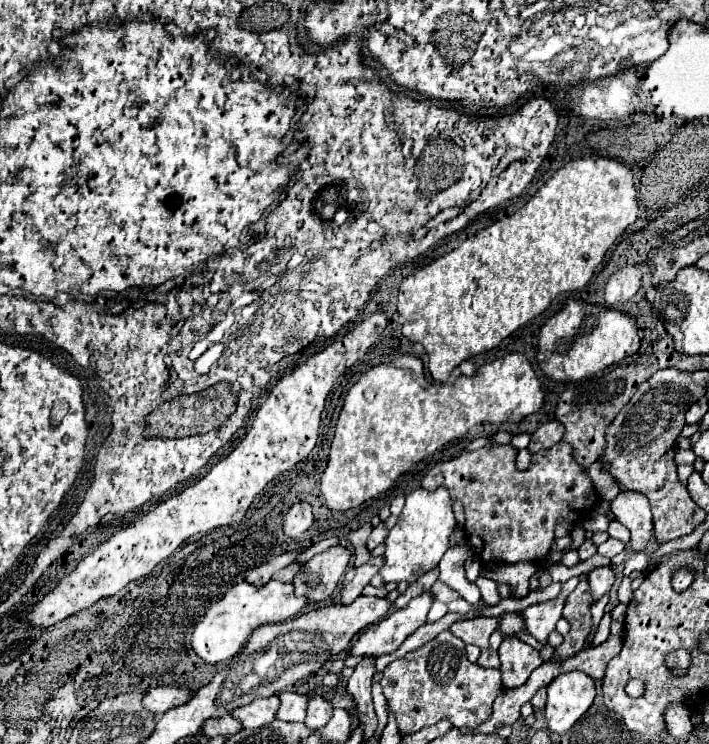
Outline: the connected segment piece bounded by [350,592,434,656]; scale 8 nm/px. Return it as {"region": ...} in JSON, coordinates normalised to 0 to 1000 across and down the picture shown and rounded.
{"region":[[[598,796],[587,801],[573,817],[553,823],[547,831],[539,831],[533,839],[525,839],[505,863],[494,871],[496,882],[539,882],[553,879],[564,871],[564,866],[595,839],[601,839],[601,828],[612,801]]]}

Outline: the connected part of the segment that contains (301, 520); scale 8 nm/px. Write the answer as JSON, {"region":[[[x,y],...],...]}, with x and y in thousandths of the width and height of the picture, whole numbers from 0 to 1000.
{"region":[[[420,675],[401,694],[401,718],[409,723],[417,723],[429,718],[440,704],[443,704],[440,680],[434,675]]]}

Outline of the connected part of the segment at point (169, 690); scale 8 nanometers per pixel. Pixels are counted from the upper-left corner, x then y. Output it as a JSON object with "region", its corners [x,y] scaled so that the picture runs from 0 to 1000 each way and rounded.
{"region":[[[223,922],[223,925],[214,925],[214,927],[209,927],[203,933],[200,949],[203,949],[203,954],[209,954],[214,960],[228,962],[240,952],[262,946],[265,941],[268,941],[268,930],[265,927],[245,925],[245,922]]]}

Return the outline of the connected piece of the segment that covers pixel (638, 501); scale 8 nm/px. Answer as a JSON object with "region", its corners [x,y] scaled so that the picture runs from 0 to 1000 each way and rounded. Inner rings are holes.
{"region":[[[874,661],[863,672],[863,688],[869,691],[869,699],[891,715],[889,734],[897,742],[908,739],[920,720],[920,688],[914,669],[903,667],[903,661]]]}

